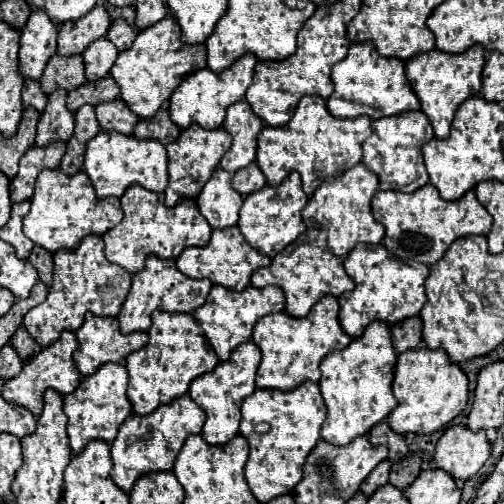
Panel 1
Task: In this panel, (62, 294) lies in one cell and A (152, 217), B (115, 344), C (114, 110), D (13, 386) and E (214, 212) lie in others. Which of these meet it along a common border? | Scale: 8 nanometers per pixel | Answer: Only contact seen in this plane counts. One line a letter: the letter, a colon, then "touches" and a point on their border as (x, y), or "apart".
A: touches (112, 261)
B: touches (94, 316)
C: apart
D: touches (59, 337)
E: apart

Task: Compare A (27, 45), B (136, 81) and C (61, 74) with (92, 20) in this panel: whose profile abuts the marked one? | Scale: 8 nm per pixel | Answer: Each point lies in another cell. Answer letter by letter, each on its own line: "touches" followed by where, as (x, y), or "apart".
A: touches (56, 40)
B: apart
C: touches (68, 55)

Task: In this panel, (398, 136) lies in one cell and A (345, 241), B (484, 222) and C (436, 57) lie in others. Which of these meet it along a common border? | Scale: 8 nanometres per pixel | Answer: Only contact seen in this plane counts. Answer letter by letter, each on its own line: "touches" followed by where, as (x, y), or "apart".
A: touches (373, 173)
B: touches (403, 191)
C: touches (429, 121)

